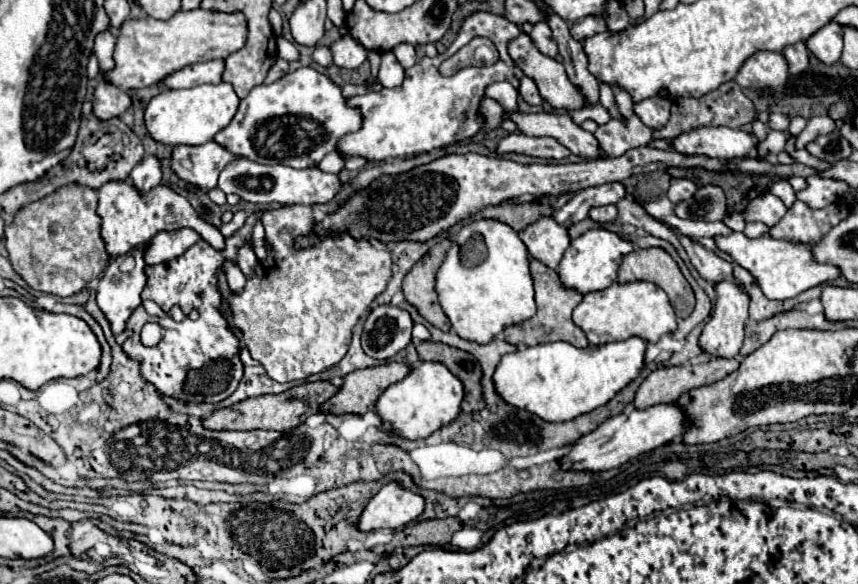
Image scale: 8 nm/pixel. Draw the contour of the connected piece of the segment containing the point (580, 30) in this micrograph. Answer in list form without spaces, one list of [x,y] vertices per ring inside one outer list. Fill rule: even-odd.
[[[587,16],[585,20],[581,22],[575,22],[570,27],[570,33],[575,40],[582,41],[593,34],[599,34],[599,32],[605,32],[607,30],[607,24],[603,20],[603,16],[599,18],[593,18],[593,16]]]

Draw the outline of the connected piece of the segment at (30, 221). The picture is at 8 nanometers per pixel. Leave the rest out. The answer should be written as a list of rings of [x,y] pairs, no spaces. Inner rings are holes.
[[[69,184],[15,214],[13,224],[5,228],[5,244],[13,268],[31,288],[57,296],[71,296],[105,270],[109,256],[99,234],[101,218],[95,210],[97,192],[87,186]]]

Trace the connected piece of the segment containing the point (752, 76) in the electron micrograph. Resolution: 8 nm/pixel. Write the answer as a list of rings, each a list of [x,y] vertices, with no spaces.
[[[755,52],[735,76],[741,88],[779,88],[787,82],[789,70],[781,52]]]

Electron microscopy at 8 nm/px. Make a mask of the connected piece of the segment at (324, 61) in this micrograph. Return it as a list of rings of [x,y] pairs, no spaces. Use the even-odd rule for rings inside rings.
[[[317,46],[315,52],[313,52],[313,60],[321,66],[331,66],[333,60],[331,60],[331,50],[329,46]]]

